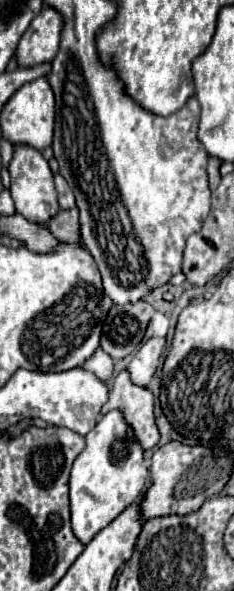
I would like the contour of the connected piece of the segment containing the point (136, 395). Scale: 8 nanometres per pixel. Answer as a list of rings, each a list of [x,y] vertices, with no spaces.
[[[122,370],[116,376],[114,388],[110,392],[108,402],[104,404],[102,412],[110,410],[122,410],[124,418],[130,422],[130,426],[136,432],[138,442],[142,444],[144,450],[150,450],[158,444],[160,434],[154,422],[154,396],[150,388],[142,388],[130,380],[130,372]]]

